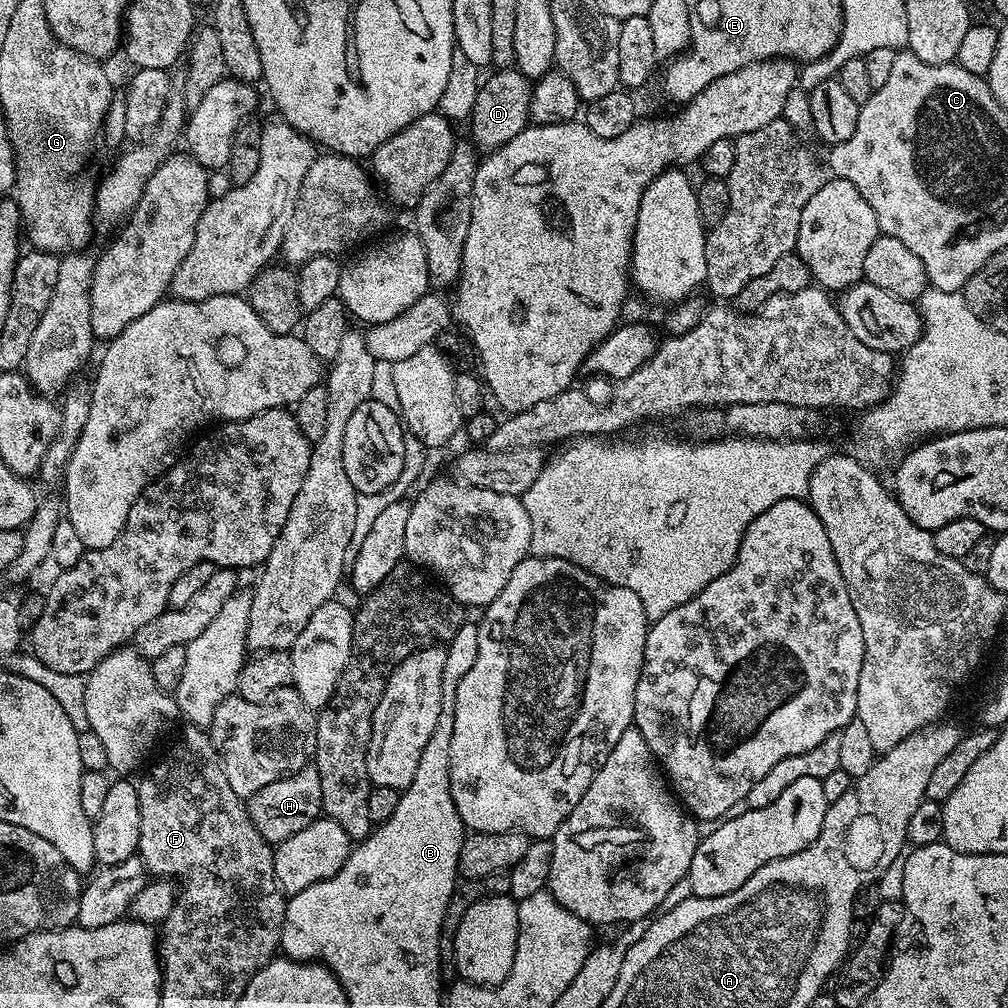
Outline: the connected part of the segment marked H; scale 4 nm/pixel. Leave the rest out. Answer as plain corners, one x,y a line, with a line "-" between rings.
309,762
302,770
278,778
278,782
270,782
270,786
262,786
258,794
247,797
246,803
258,834
275,846
290,838
290,834
298,834
298,830
310,826
310,822
321,819
322,778
318,778
315,763

